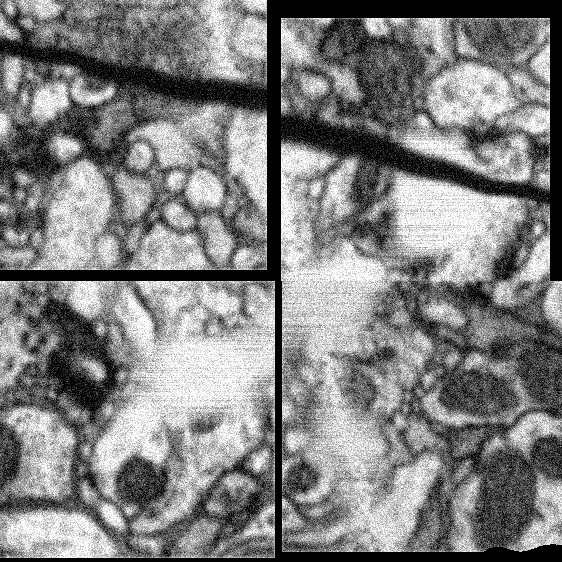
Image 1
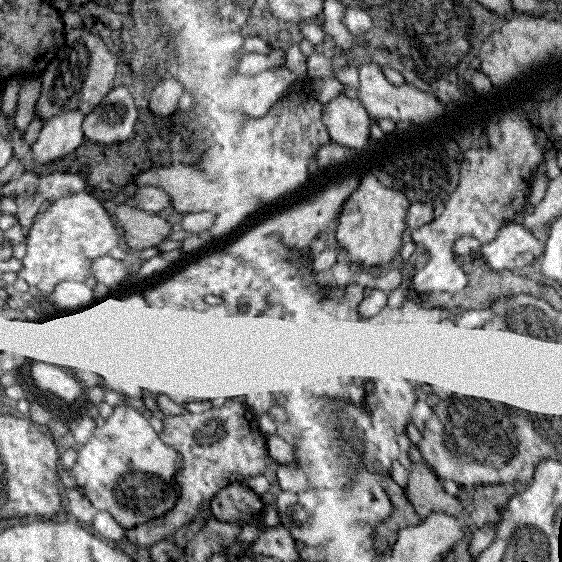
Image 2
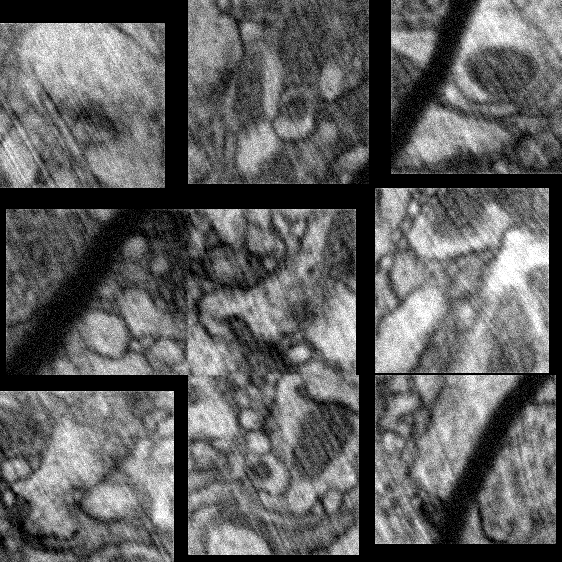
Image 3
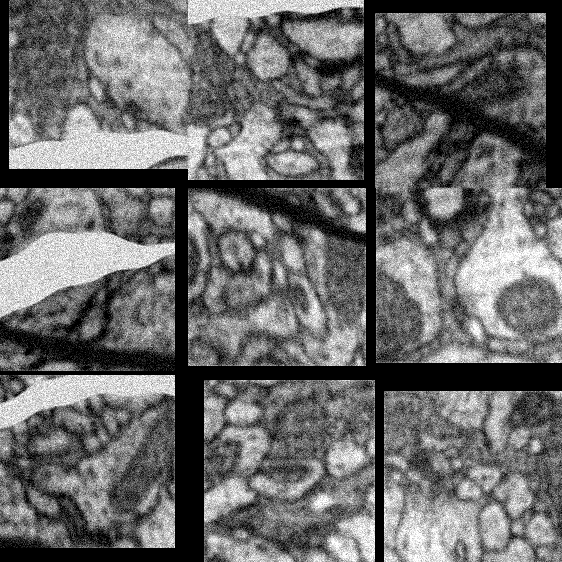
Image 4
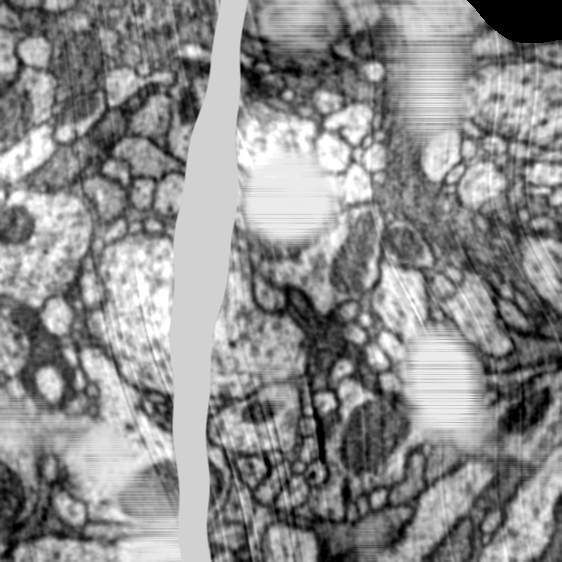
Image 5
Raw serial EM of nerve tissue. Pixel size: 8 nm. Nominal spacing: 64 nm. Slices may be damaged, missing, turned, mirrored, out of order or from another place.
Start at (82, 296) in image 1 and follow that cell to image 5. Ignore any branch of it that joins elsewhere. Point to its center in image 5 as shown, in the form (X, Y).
(57, 318)

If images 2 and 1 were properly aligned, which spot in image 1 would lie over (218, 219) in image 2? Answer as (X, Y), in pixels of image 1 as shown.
(189, 178)

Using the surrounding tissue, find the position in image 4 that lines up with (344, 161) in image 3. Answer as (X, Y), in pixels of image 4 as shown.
(336, 526)

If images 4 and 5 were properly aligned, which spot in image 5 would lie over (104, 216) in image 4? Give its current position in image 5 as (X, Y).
(87, 214)

